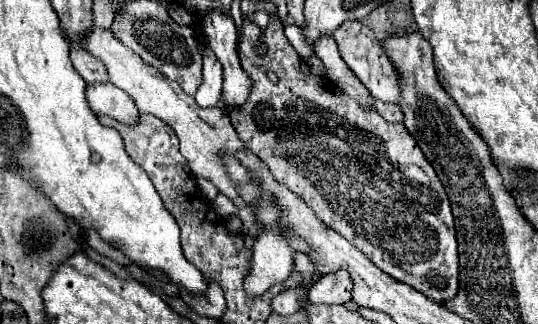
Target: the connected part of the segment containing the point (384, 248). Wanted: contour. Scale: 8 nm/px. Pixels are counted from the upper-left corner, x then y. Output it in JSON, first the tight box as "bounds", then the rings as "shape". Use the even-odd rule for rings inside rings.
{"bounds":[228,18,458,302],"shape":[[[244,18],[244,28],[242,28],[242,38],[240,38],[240,48],[238,48],[238,56],[240,56],[240,64],[242,70],[250,76],[252,80],[252,91],[248,96],[248,100],[239,108],[232,109],[228,112],[230,122],[234,126],[234,130],[238,132],[240,140],[270,168],[272,176],[276,178],[278,184],[284,184],[288,190],[292,190],[296,196],[300,196],[314,212],[316,216],[330,226],[332,230],[336,230],[338,234],[342,234],[348,242],[352,242],[362,254],[366,254],[382,272],[390,274],[392,278],[416,288],[418,292],[422,292],[424,296],[436,300],[436,302],[446,302],[456,294],[458,288],[458,248],[456,248],[456,234],[454,234],[454,218],[452,218],[452,210],[450,210],[450,202],[446,196],[446,190],[442,186],[442,182],[436,176],[436,170],[428,164],[426,156],[422,154],[422,150],[418,148],[416,140],[408,134],[408,130],[404,128],[404,124],[390,124],[386,122],[376,110],[364,110],[360,106],[360,102],[344,92],[340,92],[340,88],[336,88],[334,92],[334,84],[330,86],[322,76],[314,76],[310,66],[306,62],[302,62],[302,58],[296,54],[296,50],[290,46],[288,38],[284,36],[284,28],[282,22],[278,18],[272,18],[272,22],[268,24],[266,30],[260,30],[254,22]],[[264,42],[266,44],[266,54],[258,52],[258,44]],[[268,72],[274,72],[278,76],[278,84],[272,84],[268,80]]]}

